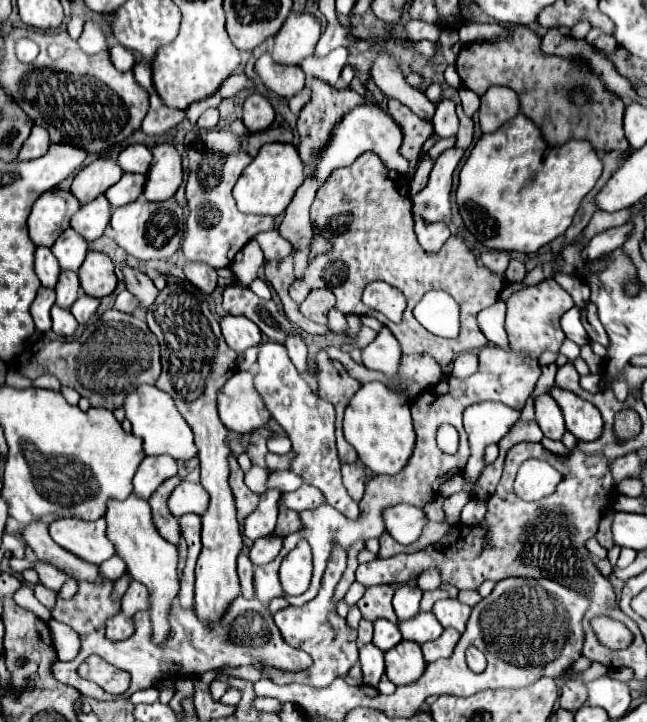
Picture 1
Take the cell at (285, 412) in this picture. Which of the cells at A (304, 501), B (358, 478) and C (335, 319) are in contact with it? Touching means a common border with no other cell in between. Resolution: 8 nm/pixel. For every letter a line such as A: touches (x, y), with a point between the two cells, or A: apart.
A: touches (317, 490)
B: touches (345, 487)
C: apart

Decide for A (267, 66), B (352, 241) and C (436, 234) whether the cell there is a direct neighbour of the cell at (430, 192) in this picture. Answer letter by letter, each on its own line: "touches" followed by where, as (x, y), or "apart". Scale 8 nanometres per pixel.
A: apart
B: touches (412, 205)
C: touches (433, 222)

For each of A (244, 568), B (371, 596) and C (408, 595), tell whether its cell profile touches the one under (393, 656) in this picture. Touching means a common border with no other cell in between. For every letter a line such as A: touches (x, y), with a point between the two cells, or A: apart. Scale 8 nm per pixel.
A: apart
B: apart
C: apart

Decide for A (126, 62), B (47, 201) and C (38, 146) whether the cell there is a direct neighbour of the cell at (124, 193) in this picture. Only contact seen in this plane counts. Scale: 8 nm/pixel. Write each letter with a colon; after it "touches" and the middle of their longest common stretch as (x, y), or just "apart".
A: apart
B: apart
C: apart

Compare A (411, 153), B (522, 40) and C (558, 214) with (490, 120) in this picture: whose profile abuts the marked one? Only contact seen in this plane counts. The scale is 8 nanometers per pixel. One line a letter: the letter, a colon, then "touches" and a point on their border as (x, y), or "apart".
A: apart
B: touches (506, 87)
C: touches (502, 124)

